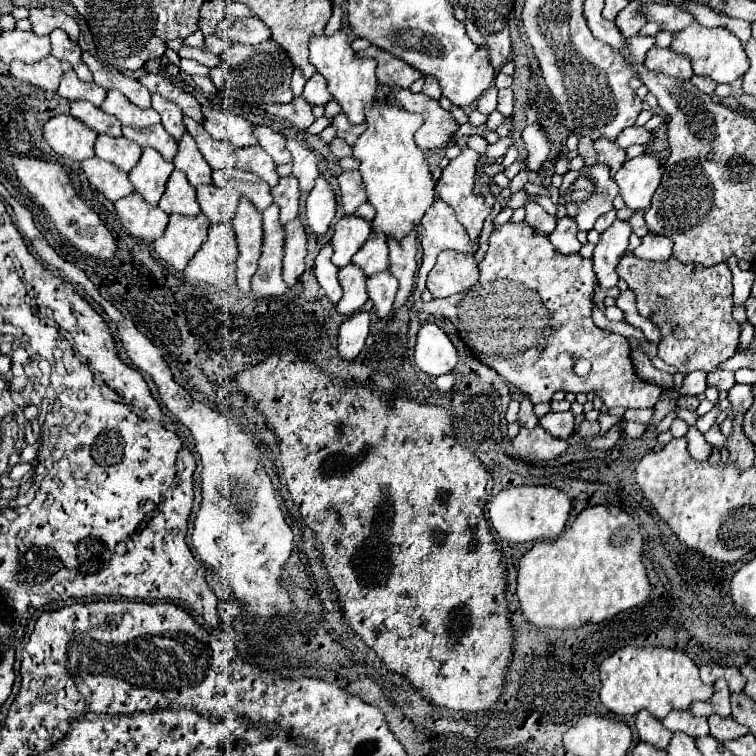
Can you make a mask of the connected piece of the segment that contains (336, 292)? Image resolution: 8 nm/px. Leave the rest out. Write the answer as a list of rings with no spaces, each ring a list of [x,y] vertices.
[[[325,244],[319,250],[317,258],[315,258],[315,276],[317,276],[319,284],[323,286],[323,290],[327,292],[329,300],[333,304],[337,304],[341,300],[341,296],[343,296],[343,290],[341,290],[339,280],[337,280],[339,268],[331,262],[331,256],[333,256],[333,246],[331,244]]]

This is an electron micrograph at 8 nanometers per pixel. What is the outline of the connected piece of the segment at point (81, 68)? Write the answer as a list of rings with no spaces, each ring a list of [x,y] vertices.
[[[53,30],[53,32],[49,34],[49,40],[51,40],[51,54],[53,54],[55,58],[67,60],[83,82],[91,82],[91,80],[93,80],[89,68],[87,68],[85,62],[81,60],[81,48],[79,48],[77,42],[69,40],[69,36],[67,36],[63,30]]]

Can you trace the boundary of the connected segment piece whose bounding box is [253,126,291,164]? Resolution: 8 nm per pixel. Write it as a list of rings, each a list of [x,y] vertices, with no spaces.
[[[255,126],[255,136],[261,144],[261,148],[275,160],[275,164],[285,164],[285,162],[291,162],[291,154],[285,146],[285,138],[283,134],[267,128],[267,126]]]

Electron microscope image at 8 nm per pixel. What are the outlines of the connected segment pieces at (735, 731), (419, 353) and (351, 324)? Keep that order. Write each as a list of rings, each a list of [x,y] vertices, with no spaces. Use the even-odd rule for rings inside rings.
[[[713,714],[709,716],[709,728],[711,728],[711,736],[717,738],[719,742],[725,742],[725,740],[733,740],[733,738],[739,738],[743,734],[749,732],[747,726],[735,722],[731,716],[719,716],[719,714]]]
[[[423,324],[417,334],[415,362],[429,376],[453,372],[457,364],[457,350],[449,336],[437,324]]]
[[[357,312],[341,324],[337,348],[345,360],[353,360],[361,352],[369,334],[369,322],[371,322],[369,312]]]

